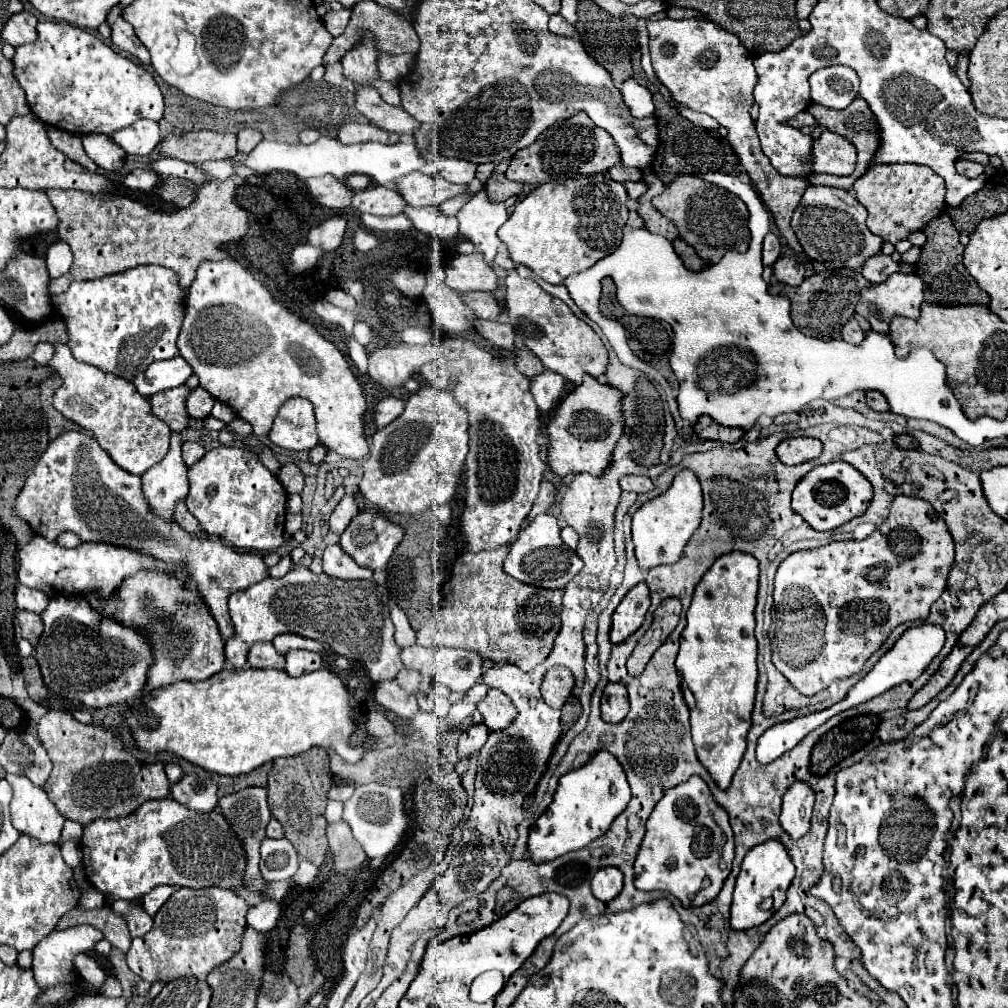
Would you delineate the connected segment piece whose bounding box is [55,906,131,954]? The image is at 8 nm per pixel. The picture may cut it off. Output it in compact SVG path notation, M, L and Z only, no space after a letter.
M101 906L101 908L95 908L95 910L89 910L89 912L81 912L79 908L73 908L71 912L67 912L59 922L57 922L57 930L65 930L65 928L71 928L71 926L77 926L77 924L89 924L89 926L95 926L97 930L103 932L103 936L111 942L113 948L121 950L123 954L129 950L129 944L131 944L131 934L127 930L127 924L125 920L113 912L113 908L109 906Z

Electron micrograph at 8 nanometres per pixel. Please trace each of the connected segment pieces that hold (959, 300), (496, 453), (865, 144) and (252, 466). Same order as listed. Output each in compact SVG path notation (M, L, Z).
M943 214L931 220L923 232L927 234L927 244L921 248L921 258L915 264L915 274L925 282L925 300L933 304L989 304L989 296L977 286L975 278L963 266L963 244L959 242L959 232L951 224L951 218Z
M447 336L439 344L441 358L425 364L421 374L439 390L447 390L467 410L467 498L463 540L473 552L513 542L539 494L545 462L539 456L539 410L531 396L531 380L517 372L513 360L491 356L473 340Z
M863 98L853 100L843 112L835 112L835 110L823 108L819 104L811 104L807 110L815 116L815 120L819 124L823 124L831 132L845 136L857 148L857 156L859 156L857 168L851 176L843 178L843 182L849 188L859 176L865 174L865 170L871 162L871 156L877 150L879 126L877 126L875 116L871 114L867 102Z
M237 446L211 448L199 462L189 466L187 508L203 530L221 536L235 548L275 550L285 544L287 492L281 482L263 466L257 452Z

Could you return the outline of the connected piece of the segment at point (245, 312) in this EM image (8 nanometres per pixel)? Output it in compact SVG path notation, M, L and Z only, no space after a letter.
M203 260L189 288L185 306L187 314L177 342L179 354L191 364L193 372L201 380L201 386L213 398L231 406L239 418L249 422L257 436L271 430L279 408L289 398L301 396L307 398L315 408L317 436L323 446L349 460L361 460L369 454L363 420L367 402L343 352L333 342L317 334L313 324L297 318L293 312L285 310L285 306L275 302L269 290L237 260Z

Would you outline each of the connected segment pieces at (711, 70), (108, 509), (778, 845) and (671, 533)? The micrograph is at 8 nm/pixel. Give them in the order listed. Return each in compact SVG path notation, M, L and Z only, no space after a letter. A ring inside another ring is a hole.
M647 20L647 32L651 62L657 78L669 88L677 102L689 106L691 110L713 116L721 126L727 128L729 144L737 152L743 168L749 170L749 178L757 188L761 200L773 212L781 236L797 252L799 258L813 264L813 260L805 256L795 232L791 230L791 216L801 202L809 180L803 176L779 176L779 172L771 168L771 162L761 152L755 122L749 114L755 102L753 90L757 76L753 68L753 56L747 52L747 48L739 42L735 34L729 34L727 30L719 28L709 20Z
M67 430L59 434L55 440L47 444L47 450L35 464L33 472L27 476L25 486L17 498L15 504L17 514L29 522L29 526L45 536L47 540L55 540L61 532L75 532L83 542L109 542L109 544L119 544L119 546L129 546L129 548L141 548L145 552L151 552L153 556L165 560L165 562L185 562L185 572L195 580L201 596L207 600L211 616L219 624L219 632L223 640L229 640L235 630L229 620L227 612L227 596L235 590L243 590L249 584L255 584L259 580L265 580L269 576L269 566L263 562L263 556L257 552L237 552L231 546L223 544L217 538L207 538L207 540L195 540L191 538L183 528L179 528L175 522L167 524L163 518L155 516L143 498L141 492L141 476L131 476L129 472L123 472L103 448L99 448L99 442L79 430Z
M767 840L759 846L751 848L751 852L747 852L747 856L743 858L741 872L739 872L737 884L735 884L733 904L731 904L731 928L747 930L747 928L767 922L783 906L783 902L787 898L787 888L791 886L793 878L795 878L795 866L781 840ZM765 898L773 898L771 910L761 908L761 902Z
M681 470L673 484L661 496L645 502L633 516L633 544L635 548L643 548L647 552L647 560L651 564L671 564L677 562L683 546L695 532L701 522L703 510L703 496L701 486L691 470Z

